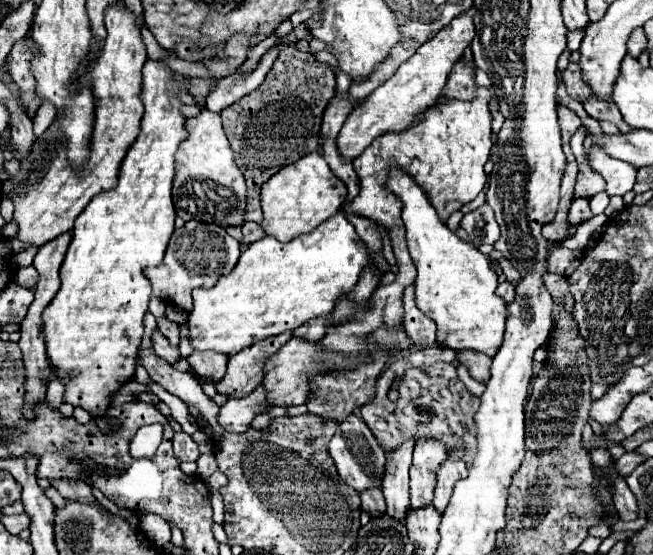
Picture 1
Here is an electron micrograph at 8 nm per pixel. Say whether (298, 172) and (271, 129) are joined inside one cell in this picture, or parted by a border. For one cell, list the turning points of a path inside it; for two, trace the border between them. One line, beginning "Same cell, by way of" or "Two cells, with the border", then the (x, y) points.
Two cells, with the border (261, 224), (263, 212), (260, 192), (266, 180), (269, 180), (276, 172), (285, 168), (288, 164), (297, 162), (304, 156), (317, 151)

